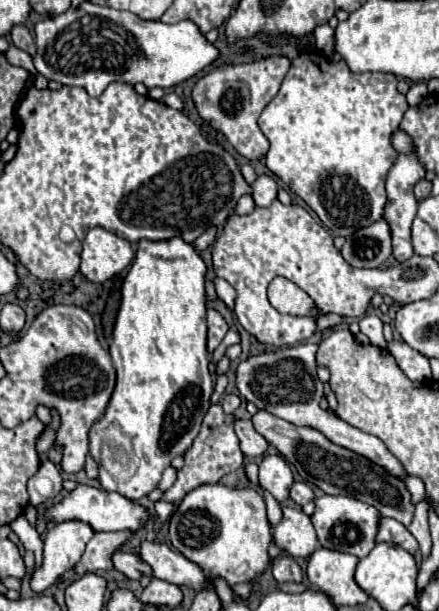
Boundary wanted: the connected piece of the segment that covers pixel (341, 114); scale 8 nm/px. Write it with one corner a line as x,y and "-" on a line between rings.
299,54
293,58
277,96
259,116
259,128
271,142
267,168
279,176
293,194
303,198
303,202
321,218
325,228
335,232
333,236
351,236
383,216
383,206
387,202
385,178
397,158
397,150
391,146
391,134
399,130
407,108
409,104
405,96
399,94
397,78
393,74
353,74
341,60
339,64
329,66
327,78
317,62

